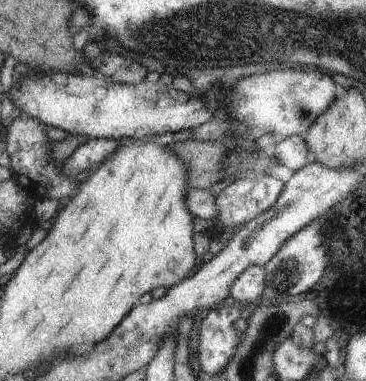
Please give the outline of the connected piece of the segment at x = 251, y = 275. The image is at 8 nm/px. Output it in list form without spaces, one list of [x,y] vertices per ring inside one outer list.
[[[264,265],[245,268],[236,280],[230,284],[230,301],[253,304],[263,302],[266,268]]]

